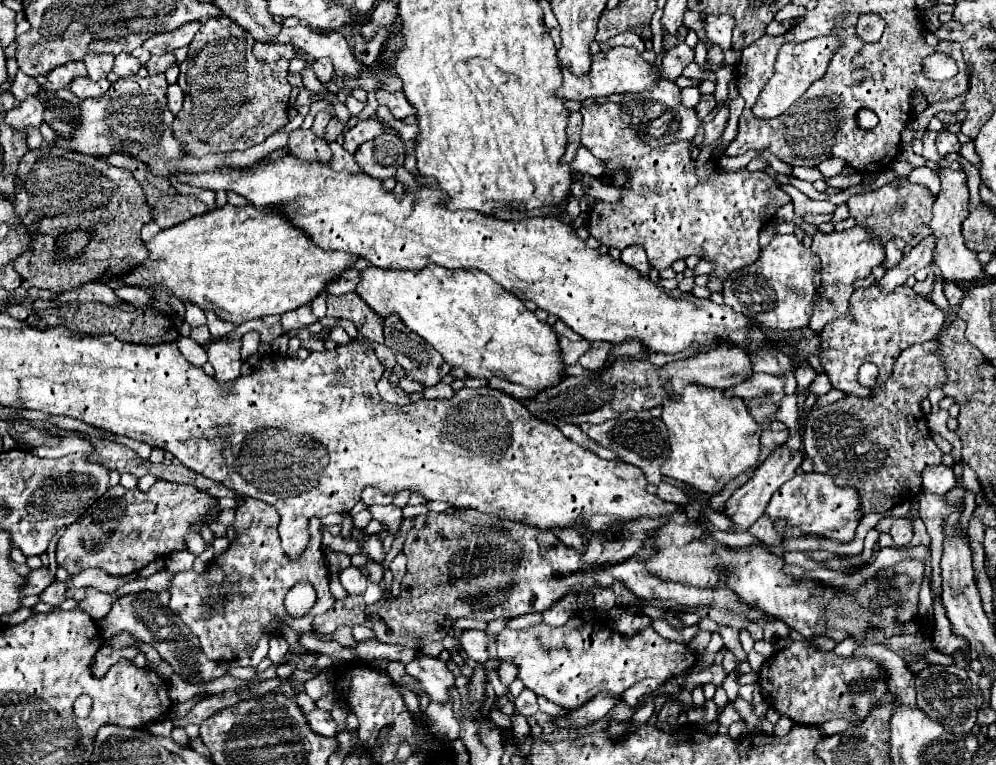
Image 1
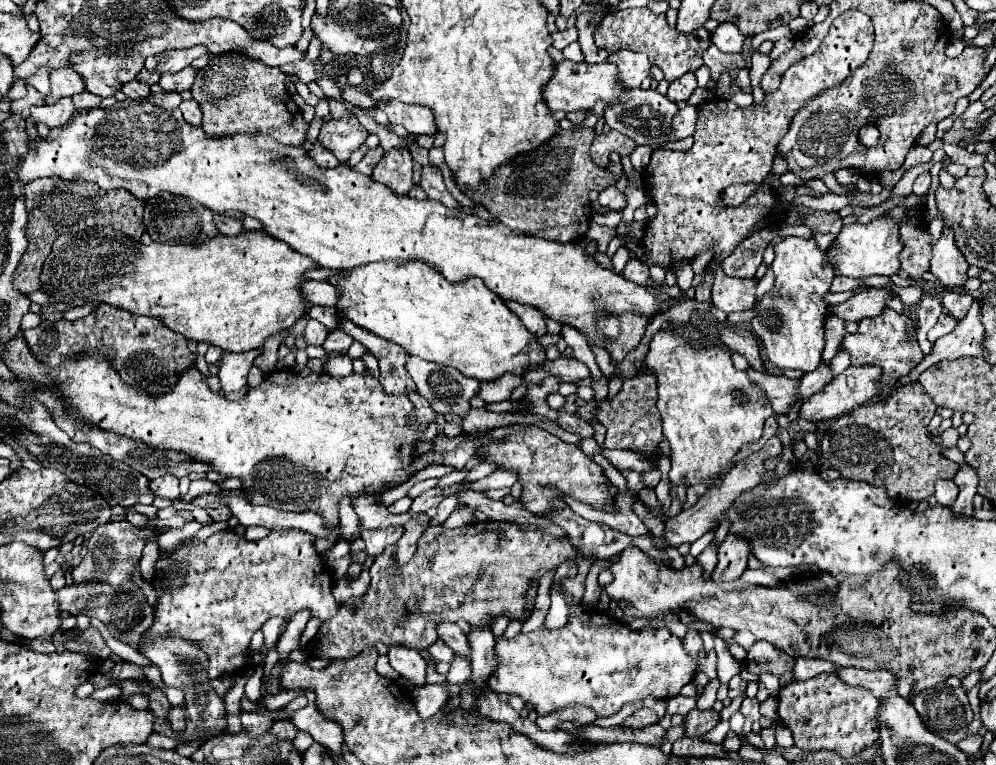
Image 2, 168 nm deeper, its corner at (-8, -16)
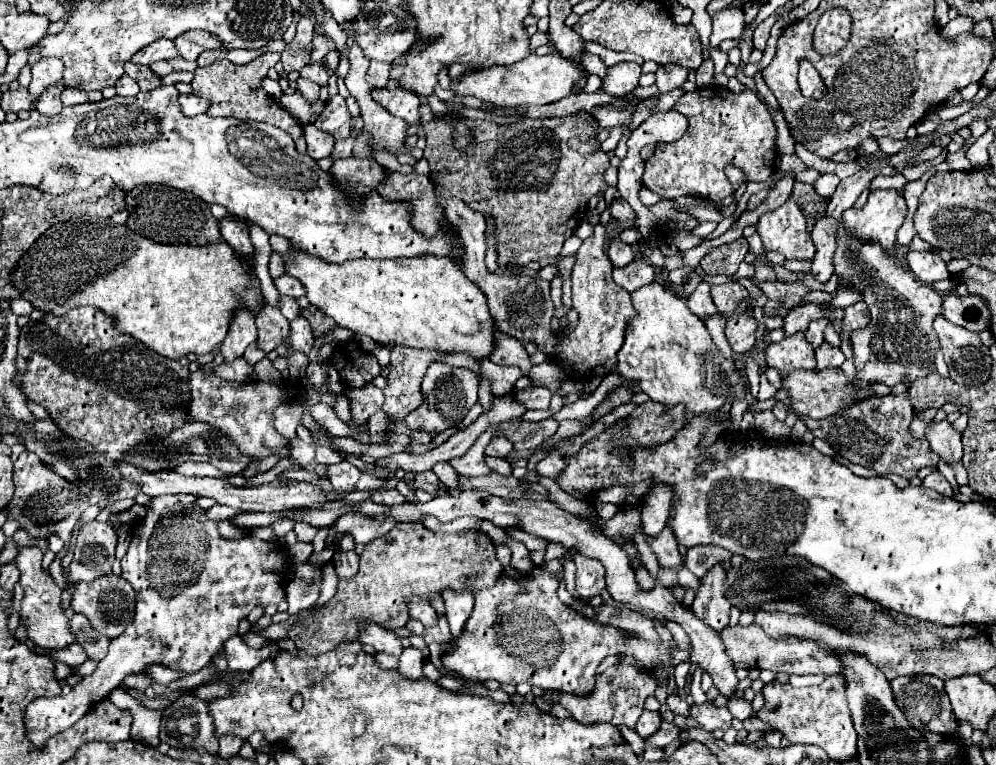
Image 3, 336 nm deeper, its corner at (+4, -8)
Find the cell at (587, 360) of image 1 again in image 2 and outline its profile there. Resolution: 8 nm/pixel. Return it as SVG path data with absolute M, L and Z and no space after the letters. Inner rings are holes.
M557 358L555 362L547 360L543 364L551 374L557 374L561 382L577 382L589 378L589 368L575 358Z

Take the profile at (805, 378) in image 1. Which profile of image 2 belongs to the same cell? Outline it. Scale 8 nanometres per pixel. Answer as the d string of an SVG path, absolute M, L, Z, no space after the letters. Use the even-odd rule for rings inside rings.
M839 350L837 356L829 362L829 366L831 366L831 368L829 368L831 374L835 374L835 376L837 376L839 372L845 372L845 370L849 368L849 358L847 358L847 354L845 354L843 350Z

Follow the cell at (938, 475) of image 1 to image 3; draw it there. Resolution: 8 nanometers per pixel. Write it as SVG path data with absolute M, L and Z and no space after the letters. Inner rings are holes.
M941 472L929 474L929 476L923 480L923 486L925 486L925 488L931 488L931 490L943 494L943 496L953 496L953 488L951 488L951 484L943 478Z

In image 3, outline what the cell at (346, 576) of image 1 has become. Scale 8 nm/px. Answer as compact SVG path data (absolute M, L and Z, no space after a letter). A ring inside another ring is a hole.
M335 550L333 554L333 566L335 566L335 572L341 580L345 578L353 578L359 570L359 556L355 552L341 552L341 550Z

